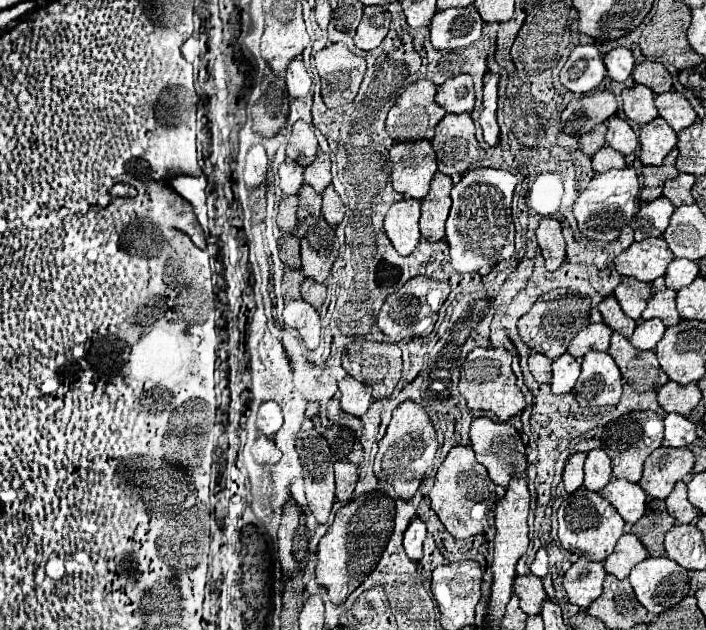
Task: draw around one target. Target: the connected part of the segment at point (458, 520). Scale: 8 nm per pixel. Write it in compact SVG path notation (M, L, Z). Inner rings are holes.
M454 446L438 468L428 496L432 510L446 526L446 530L454 538L464 540L468 536L482 534L488 528L488 512L496 506L496 484L490 480L486 468L476 462L474 450L470 446Z

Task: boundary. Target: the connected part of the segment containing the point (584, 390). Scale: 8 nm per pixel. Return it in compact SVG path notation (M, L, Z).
M588 352L584 356L582 374L572 392L584 408L618 404L622 394L622 376L608 352Z

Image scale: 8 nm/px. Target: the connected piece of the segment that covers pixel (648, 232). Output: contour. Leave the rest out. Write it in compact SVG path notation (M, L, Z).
M664 196L642 204L638 214L634 216L634 222L630 224L634 230L634 240L662 236L664 230L668 228L672 212L674 212L674 206Z

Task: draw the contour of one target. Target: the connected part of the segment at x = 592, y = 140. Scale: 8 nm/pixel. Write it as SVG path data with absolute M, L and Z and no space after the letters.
M598 124L598 126L594 126L590 132L582 134L580 140L578 140L580 150L582 150L586 156L594 156L594 154L606 144L604 132L606 132L606 124Z

